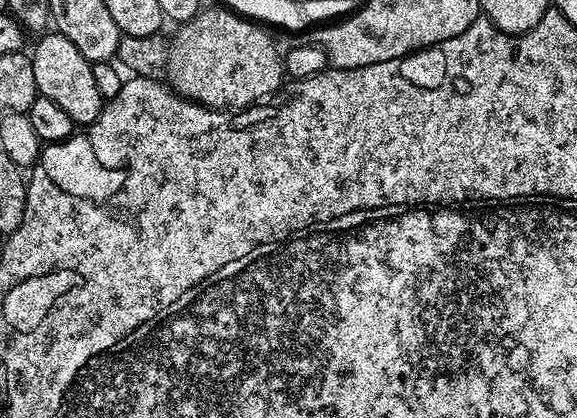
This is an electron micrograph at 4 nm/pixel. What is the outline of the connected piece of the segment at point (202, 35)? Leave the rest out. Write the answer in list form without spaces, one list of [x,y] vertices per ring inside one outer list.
[[[223,6],[205,7],[193,20],[179,25],[180,41],[168,49],[168,66],[166,80],[177,96],[202,104],[205,108],[217,110],[243,110],[267,101],[280,88],[280,83],[286,80],[281,49],[264,32],[259,23],[253,22],[238,12],[233,12]]]

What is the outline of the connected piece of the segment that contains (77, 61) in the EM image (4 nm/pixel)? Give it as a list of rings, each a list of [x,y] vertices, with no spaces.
[[[49,30],[39,37],[36,49],[31,49],[32,65],[34,66],[34,82],[37,93],[50,102],[62,106],[66,114],[70,114],[73,125],[87,126],[93,124],[100,117],[106,101],[98,94],[98,85],[94,82],[92,61],[82,58],[78,46],[70,42],[55,30]]]

